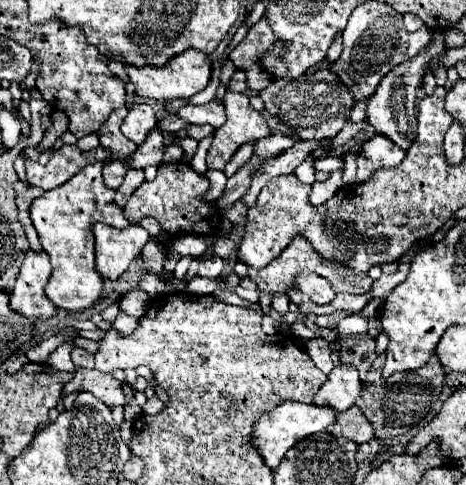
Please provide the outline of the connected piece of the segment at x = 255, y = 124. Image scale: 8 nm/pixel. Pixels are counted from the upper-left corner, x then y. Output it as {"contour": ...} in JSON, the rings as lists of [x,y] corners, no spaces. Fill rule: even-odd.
{"contour":[[[226,91],[224,107],[226,123],[214,133],[214,143],[206,157],[208,169],[224,169],[240,145],[254,143],[270,133],[264,115],[252,109],[246,93]]]}

